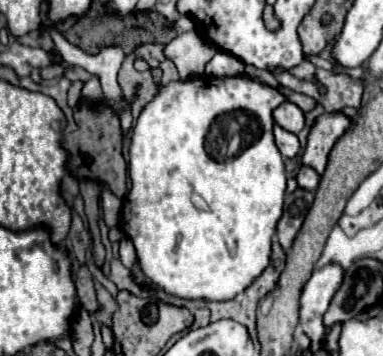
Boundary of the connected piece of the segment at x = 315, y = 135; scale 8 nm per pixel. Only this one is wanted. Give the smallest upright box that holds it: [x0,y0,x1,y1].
[301,112,351,174]

